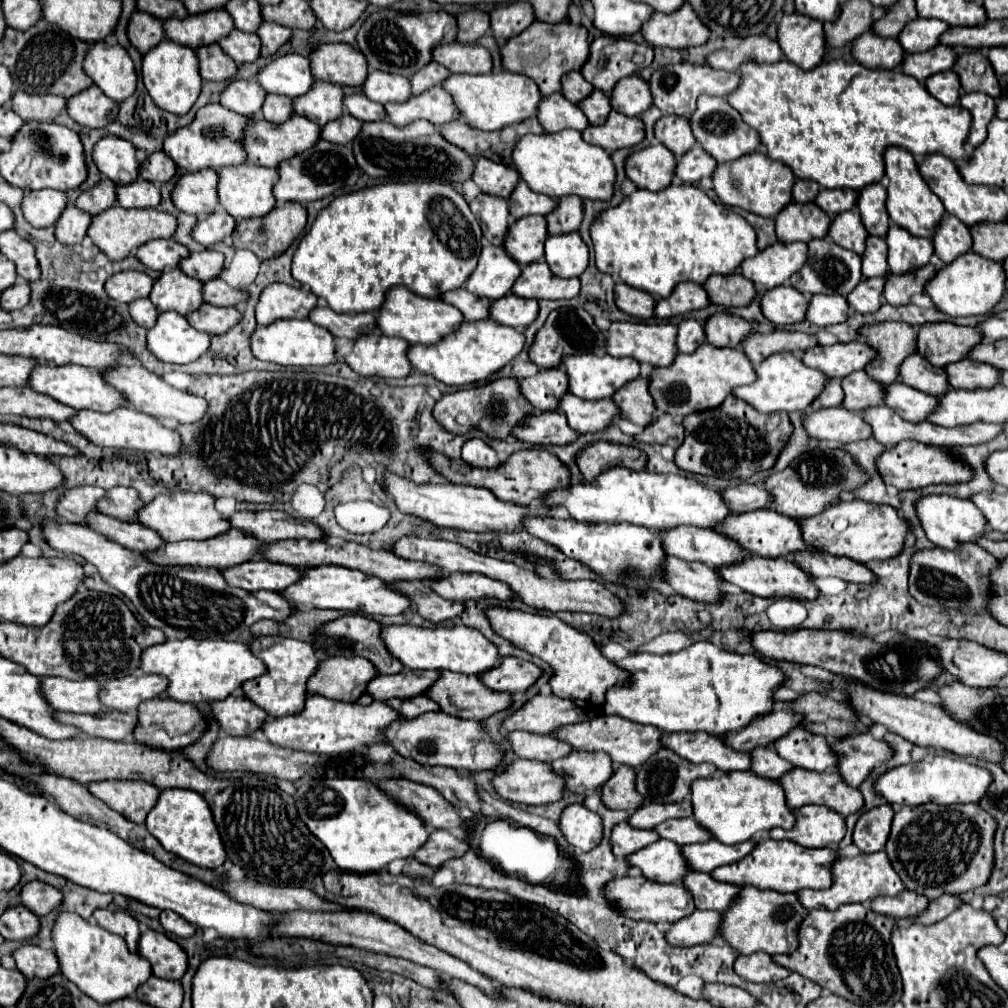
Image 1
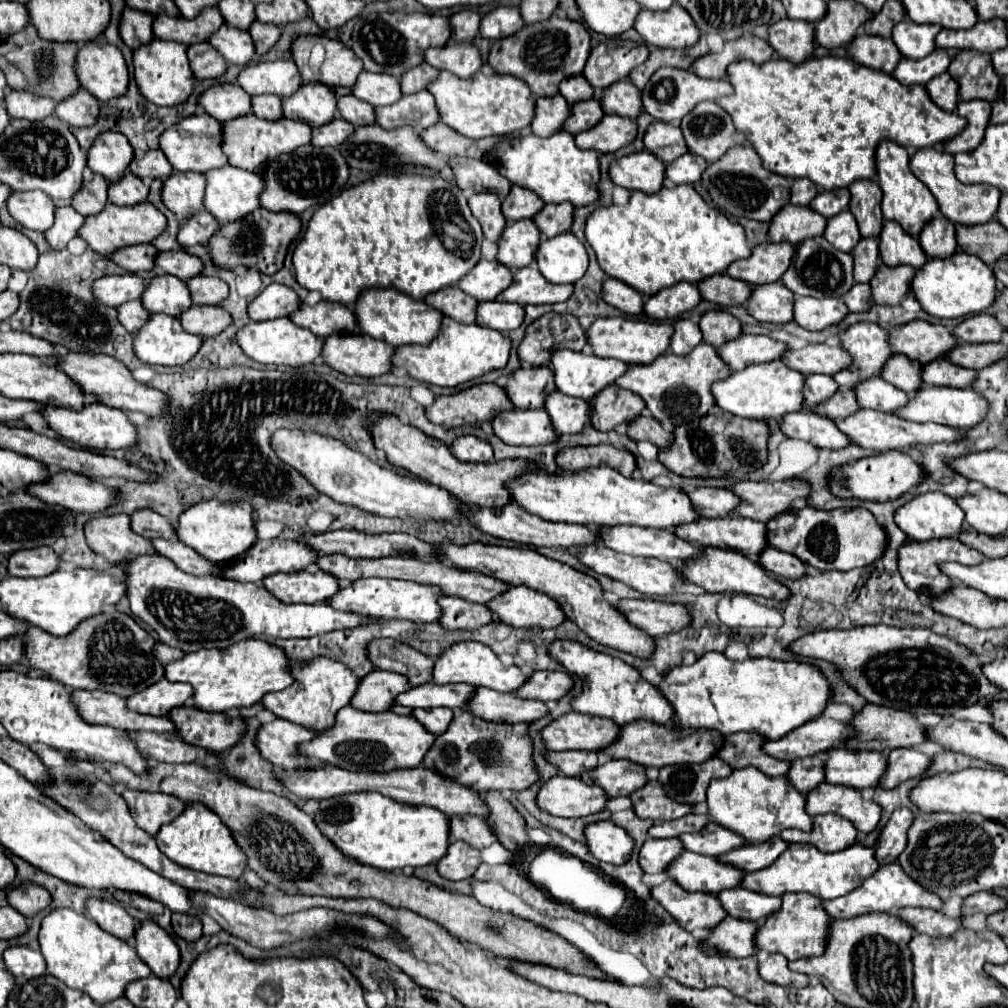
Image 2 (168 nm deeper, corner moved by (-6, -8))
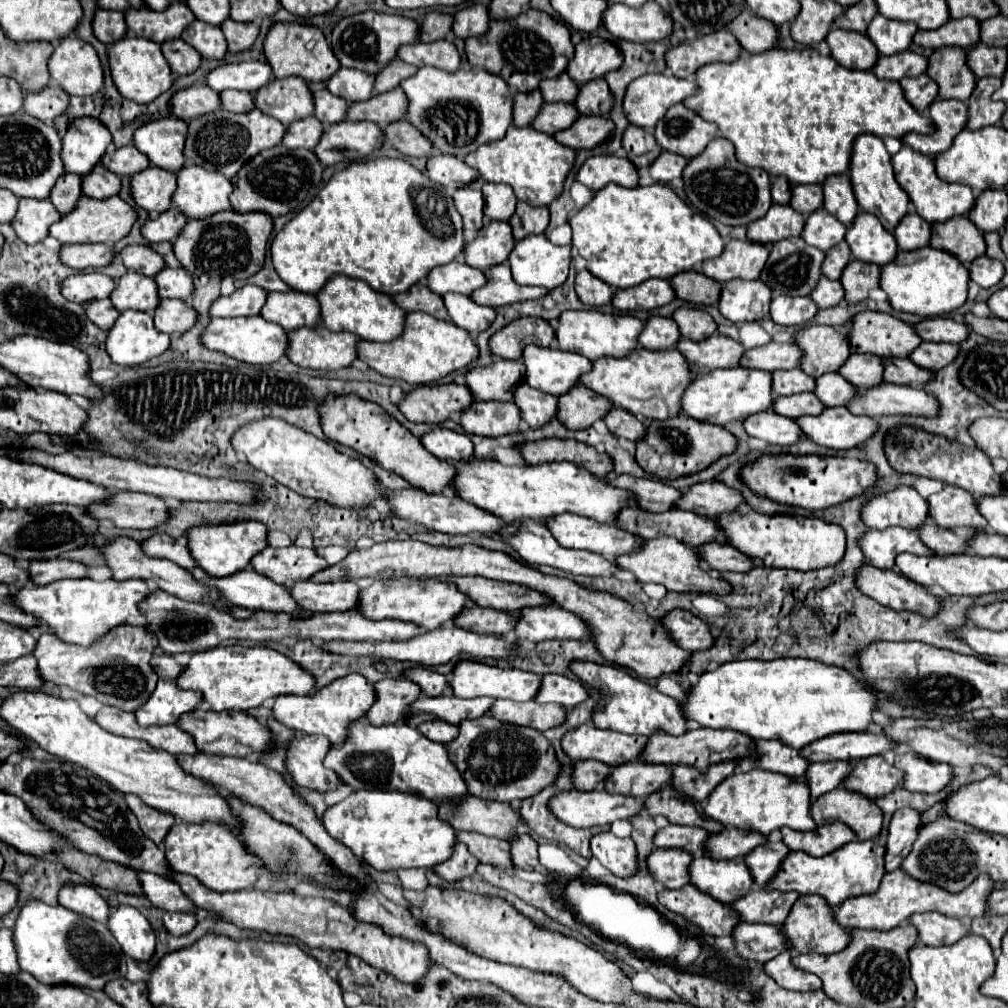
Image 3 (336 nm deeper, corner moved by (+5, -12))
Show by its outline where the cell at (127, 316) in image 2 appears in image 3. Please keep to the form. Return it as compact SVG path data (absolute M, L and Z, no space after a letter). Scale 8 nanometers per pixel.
M107 298L107 300L91 300L89 304L87 304L87 308L85 308L85 314L87 314L87 318L93 322L93 324L97 324L101 330L107 330L107 328L111 328L111 324L117 320L117 316L119 316L119 312L113 308L113 304L111 304L111 300Z

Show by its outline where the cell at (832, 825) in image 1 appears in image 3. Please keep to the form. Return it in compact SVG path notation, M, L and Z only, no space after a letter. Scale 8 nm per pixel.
M841 822L821 824L809 832L781 828L781 834L783 834L783 842L791 850L803 850L811 856L831 854L833 850L841 848L843 844L847 844L855 838L855 832L847 824L841 824Z

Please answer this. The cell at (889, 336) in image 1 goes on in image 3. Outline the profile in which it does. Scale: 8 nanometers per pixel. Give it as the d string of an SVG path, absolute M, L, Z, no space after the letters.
M805 326L803 330L793 334L793 342L801 348L801 370L809 376L817 378L825 372L837 372L839 366L849 358L849 340L847 334L833 326Z

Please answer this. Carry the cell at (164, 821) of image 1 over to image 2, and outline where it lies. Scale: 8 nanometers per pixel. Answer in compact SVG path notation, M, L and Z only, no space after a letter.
M198 802L186 804L186 808L174 818L172 824L164 824L160 828L156 840L158 840L158 848L162 848L162 852L170 860L190 870L238 880L242 876L242 870L246 868L246 856L234 842L232 832L222 824L222 820L210 808Z

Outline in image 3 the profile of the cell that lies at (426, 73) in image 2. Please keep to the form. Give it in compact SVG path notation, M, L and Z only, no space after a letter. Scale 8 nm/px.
M395 58L393 64L387 64L387 68L383 68L383 72L379 72L379 76L375 76L375 94L383 94L387 90L393 90L401 84L401 80L409 78L415 74L415 66L411 64L403 64L403 60Z

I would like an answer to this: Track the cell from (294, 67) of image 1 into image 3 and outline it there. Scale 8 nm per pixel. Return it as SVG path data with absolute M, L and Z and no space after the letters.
M233 62L233 64L219 64L205 76L205 84L215 92L221 90L245 90L255 92L257 88L265 86L271 80L271 66L263 62Z

